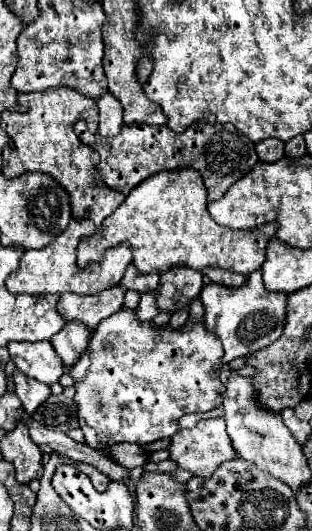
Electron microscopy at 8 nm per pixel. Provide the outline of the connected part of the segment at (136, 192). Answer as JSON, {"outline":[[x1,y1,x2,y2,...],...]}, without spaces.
{"outline":[[178,168,174,172,154,174,126,196,126,200,104,220,106,228,98,228,92,236,78,242,80,268,100,260,102,252,128,240,134,252,138,272,166,272,172,266,188,266,204,270,206,266,226,268,248,276,264,262,268,240,276,234,276,224,262,224,250,230,232,230,216,224,206,210,206,188,202,176,194,168]]}

